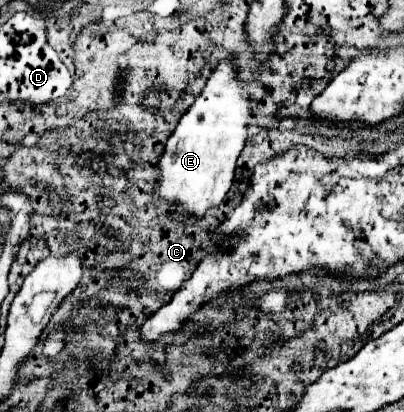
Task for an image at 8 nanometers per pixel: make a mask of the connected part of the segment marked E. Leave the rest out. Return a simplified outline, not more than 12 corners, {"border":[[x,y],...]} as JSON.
{"border":[[220,64],[158,162],[154,192],[206,218],[224,201],[250,102]]}

